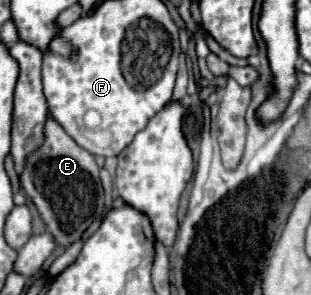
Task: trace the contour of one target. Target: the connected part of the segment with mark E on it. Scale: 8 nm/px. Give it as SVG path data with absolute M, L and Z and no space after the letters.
M48 114L44 126L44 142L38 150L26 156L24 172L20 174L20 182L28 198L34 202L46 230L52 234L56 246L68 248L70 244L82 238L82 232L102 214L104 192L98 178L98 166L94 156L80 148L64 128Z

